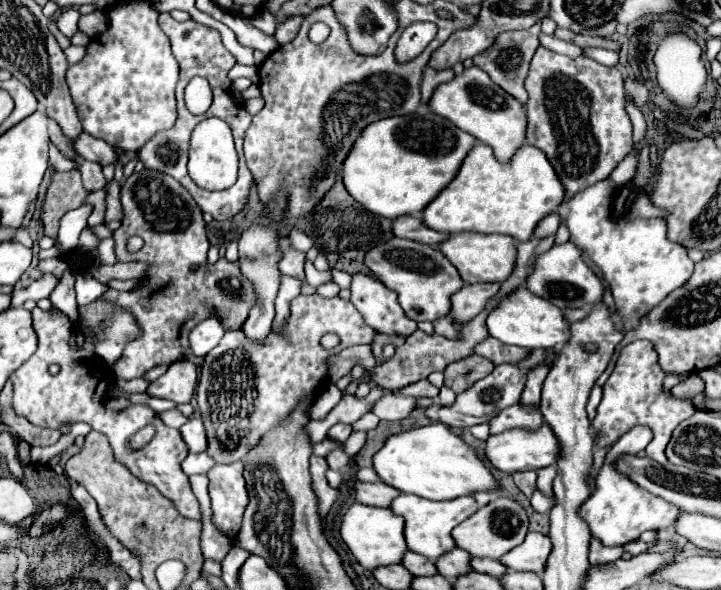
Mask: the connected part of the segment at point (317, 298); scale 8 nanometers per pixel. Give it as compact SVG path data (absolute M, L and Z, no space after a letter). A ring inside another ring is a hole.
M300 294L294 298L286 338L272 332L266 346L252 346L252 340L244 332L226 330L220 344L206 354L196 390L196 402L208 434L208 454L218 464L242 460L260 442L262 434L286 418L304 396L324 390L328 384L328 356L354 344L370 344L374 336L376 330L364 324L364 318L360 318L350 300L342 300L340 296L322 298L320 294ZM324 334L336 334L340 344L330 350L322 348L320 338Z

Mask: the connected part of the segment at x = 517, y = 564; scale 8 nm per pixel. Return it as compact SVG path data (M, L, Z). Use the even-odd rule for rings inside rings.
M528 532L526 540L516 546L512 552L502 556L502 564L506 564L510 570L528 570L540 574L544 570L544 564L552 552L552 542L548 536L540 532Z

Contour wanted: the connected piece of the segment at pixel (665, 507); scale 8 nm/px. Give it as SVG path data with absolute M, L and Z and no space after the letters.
M644 426L630 428L608 452L606 462L596 478L596 486L592 496L584 500L584 506L580 506L580 518L590 526L590 534L600 540L604 546L624 546L626 542L638 540L644 530L664 530L670 528L678 516L678 510L674 504L668 504L666 500L660 500L658 496L652 496L652 492L640 488L632 480L628 480L620 470L616 468L616 460L620 460L622 454L636 454L644 450L652 440L652 430Z

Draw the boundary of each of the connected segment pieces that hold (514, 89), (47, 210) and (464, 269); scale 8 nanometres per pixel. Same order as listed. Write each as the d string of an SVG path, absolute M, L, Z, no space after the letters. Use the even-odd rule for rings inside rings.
M542 19L538 20L536 26L522 30L522 32L502 32L496 38L496 42L492 44L492 48L488 48L488 50L484 50L484 54L478 54L472 58L474 66L482 68L492 78L494 84L498 84L502 90L506 90L510 96L514 96L522 104L526 104L526 100L528 100L528 94L524 90L524 78L528 74L530 60L540 45L538 36L541 31L541 22Z
M76 168L70 172L54 172L46 198L42 202L40 220L44 224L44 236L50 236L56 240L60 218L68 210L78 208L86 200L86 196L88 196L88 192L82 186L80 172Z
M462 232L462 234L452 234L446 242L440 244L440 250L448 256L448 260L458 268L460 276L468 282L504 282L514 266L516 266L516 240L512 236L502 236L502 234L472 234L472 232Z

